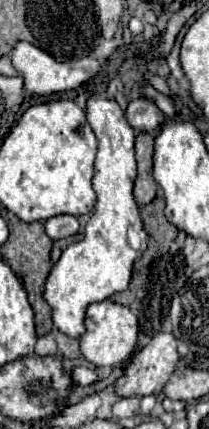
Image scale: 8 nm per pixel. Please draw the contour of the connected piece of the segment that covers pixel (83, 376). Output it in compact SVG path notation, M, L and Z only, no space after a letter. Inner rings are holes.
M73 367L71 375L77 385L91 385L91 383L99 381L99 375L93 367Z

